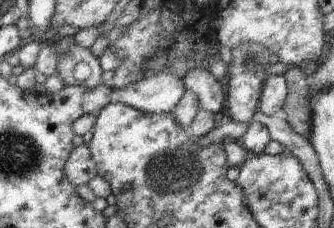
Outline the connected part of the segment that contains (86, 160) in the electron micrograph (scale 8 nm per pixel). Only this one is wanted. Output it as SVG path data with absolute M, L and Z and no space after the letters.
M80 144L68 158L65 174L72 185L86 185L99 175L98 164L92 157L89 144Z

